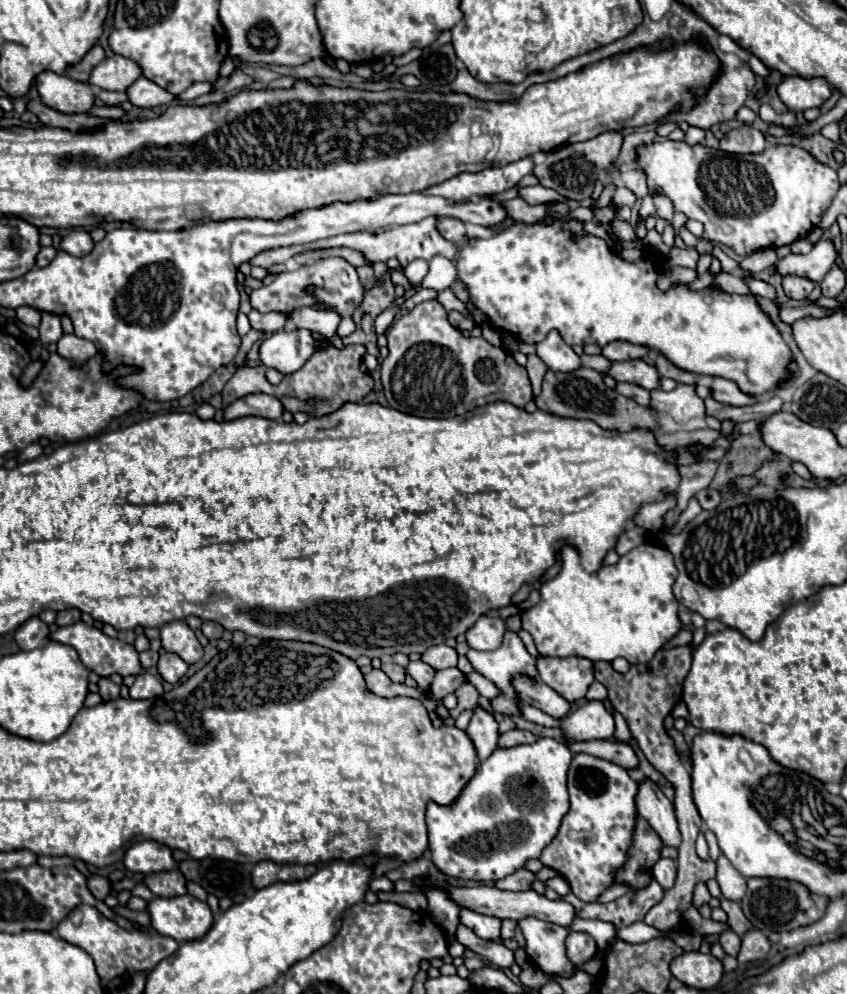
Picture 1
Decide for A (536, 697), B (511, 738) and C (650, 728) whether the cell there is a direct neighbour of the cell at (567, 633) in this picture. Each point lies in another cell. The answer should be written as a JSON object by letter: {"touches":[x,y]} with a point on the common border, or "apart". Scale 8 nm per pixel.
{"A":"apart","B":"apart","C":{"touches":[648,660]}}

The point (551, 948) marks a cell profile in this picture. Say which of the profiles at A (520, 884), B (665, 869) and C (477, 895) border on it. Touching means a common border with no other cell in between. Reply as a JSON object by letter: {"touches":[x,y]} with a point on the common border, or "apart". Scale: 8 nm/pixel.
{"A":"apart","B":"apart","C":{"touches":[544,920]}}

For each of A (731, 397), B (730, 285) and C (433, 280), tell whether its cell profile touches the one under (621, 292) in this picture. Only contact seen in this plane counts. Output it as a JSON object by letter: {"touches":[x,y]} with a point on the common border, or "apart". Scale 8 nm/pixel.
{"A":{"touches":[735,384]},"B":{"touches":[729,292]},"C":{"touches":[456,269]}}

